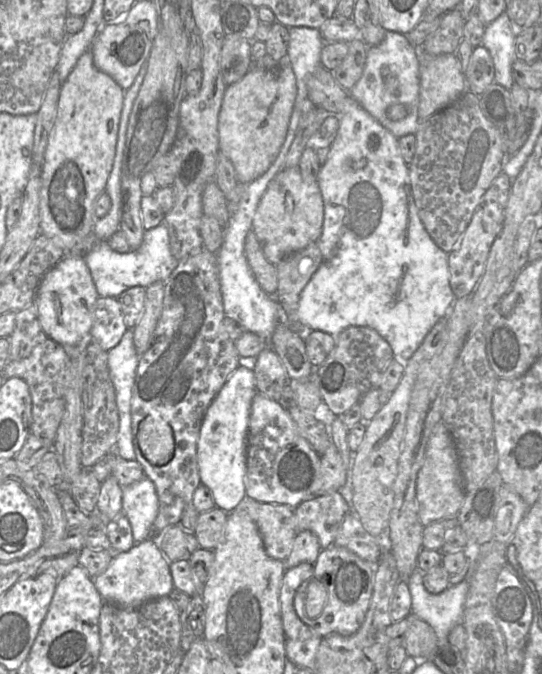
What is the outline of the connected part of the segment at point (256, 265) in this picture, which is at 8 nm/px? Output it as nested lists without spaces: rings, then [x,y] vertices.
[[[253,230],[245,238],[244,252],[253,275],[264,292],[276,295],[278,287],[276,266],[271,264],[262,252]]]

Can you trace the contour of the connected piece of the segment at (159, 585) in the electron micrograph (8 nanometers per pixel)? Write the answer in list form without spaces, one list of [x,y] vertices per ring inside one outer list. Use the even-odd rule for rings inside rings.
[[[146,539],[127,552],[113,553],[109,566],[93,578],[93,584],[105,603],[125,609],[138,608],[151,600],[168,597],[174,589],[170,563],[153,539]]]

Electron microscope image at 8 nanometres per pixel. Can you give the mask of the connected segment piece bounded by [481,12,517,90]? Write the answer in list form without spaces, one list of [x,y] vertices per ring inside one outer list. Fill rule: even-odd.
[[[504,12],[486,25],[481,42],[494,63],[494,82],[509,90],[514,83],[512,63],[517,59],[515,57],[515,38],[509,19]]]

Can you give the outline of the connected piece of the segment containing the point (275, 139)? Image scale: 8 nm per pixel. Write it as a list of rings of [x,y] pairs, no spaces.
[[[290,59],[276,60],[277,68],[250,68],[239,81],[226,87],[218,116],[219,151],[231,161],[239,183],[249,184],[275,161],[285,141],[297,95],[296,77]]]

